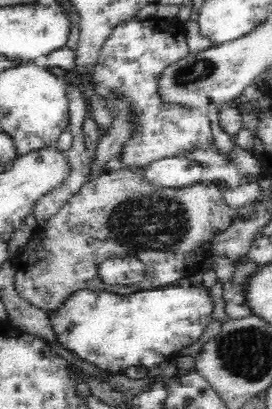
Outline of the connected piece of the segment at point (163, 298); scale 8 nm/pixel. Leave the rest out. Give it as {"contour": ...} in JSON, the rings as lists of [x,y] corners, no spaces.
{"contour":[[[185,279],[153,290],[133,292],[129,296],[109,292],[81,290],[69,297],[60,310],[48,313],[48,319],[61,346],[85,362],[113,374],[124,373],[129,366],[150,369],[158,363],[175,359],[181,350],[196,342],[205,328],[213,322],[213,302],[201,286],[185,286]]]}

